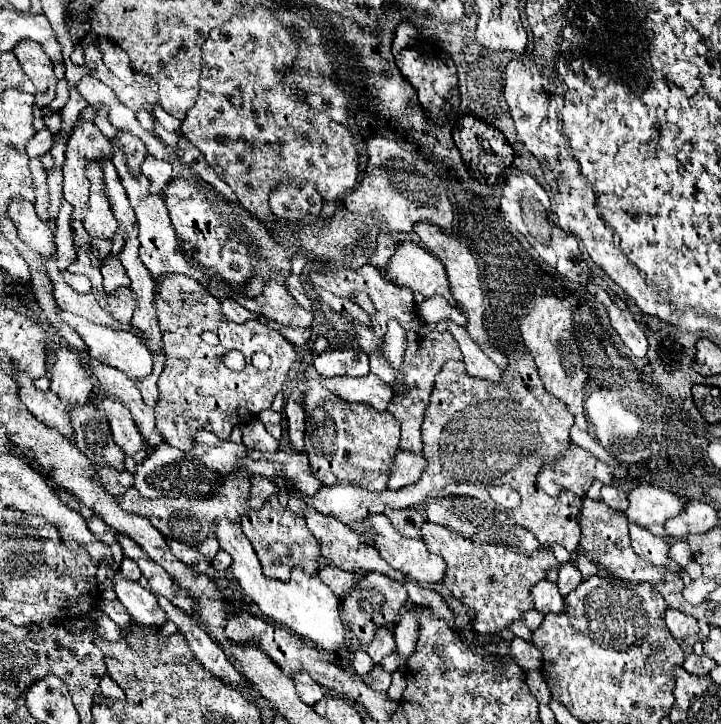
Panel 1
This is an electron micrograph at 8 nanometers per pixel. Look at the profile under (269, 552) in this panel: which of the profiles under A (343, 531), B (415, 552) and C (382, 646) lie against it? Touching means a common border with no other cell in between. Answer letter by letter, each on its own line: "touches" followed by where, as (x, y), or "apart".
A: touches (312, 534)
B: apart
C: apart

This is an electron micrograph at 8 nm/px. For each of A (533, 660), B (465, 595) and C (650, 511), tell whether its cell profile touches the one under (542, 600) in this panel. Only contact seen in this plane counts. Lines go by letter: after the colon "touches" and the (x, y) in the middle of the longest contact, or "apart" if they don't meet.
A: apart
B: touches (531, 593)
C: apart

